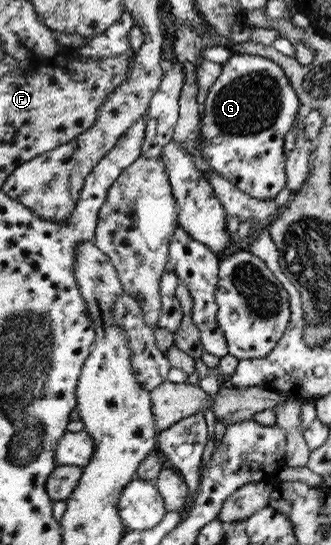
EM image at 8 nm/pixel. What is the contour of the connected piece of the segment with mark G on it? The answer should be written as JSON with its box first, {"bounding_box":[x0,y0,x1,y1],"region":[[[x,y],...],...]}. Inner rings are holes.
{"bounding_box":[200,53,303,199],"region":[[[235,53],[229,62],[222,67],[222,73],[214,87],[210,89],[200,116],[200,135],[202,141],[202,157],[215,170],[233,182],[245,193],[255,199],[275,199],[286,186],[286,158],[283,149],[286,133],[294,127],[297,115],[303,105],[297,90],[292,85],[284,65],[275,62],[265,55]]]}

